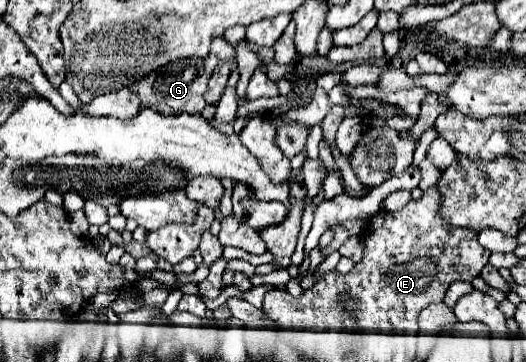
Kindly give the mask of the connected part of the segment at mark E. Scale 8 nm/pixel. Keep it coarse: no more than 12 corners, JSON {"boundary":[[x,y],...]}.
{"boundary":[[438,188],[380,210],[348,274],[264,312],[294,330],[418,332],[490,250],[438,216]]}

